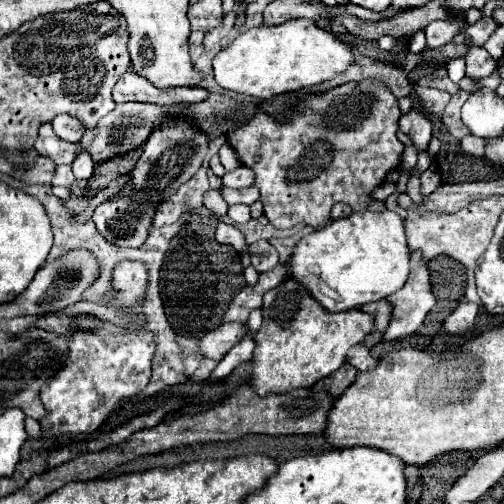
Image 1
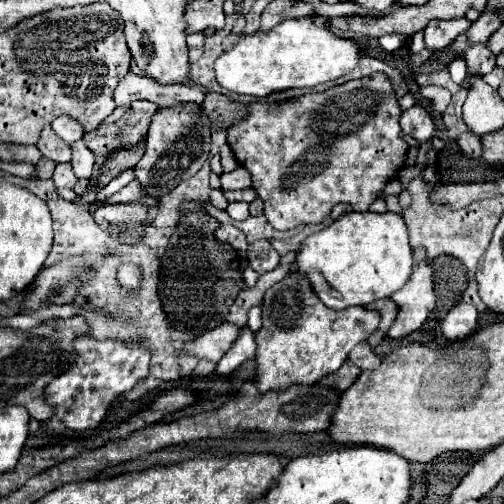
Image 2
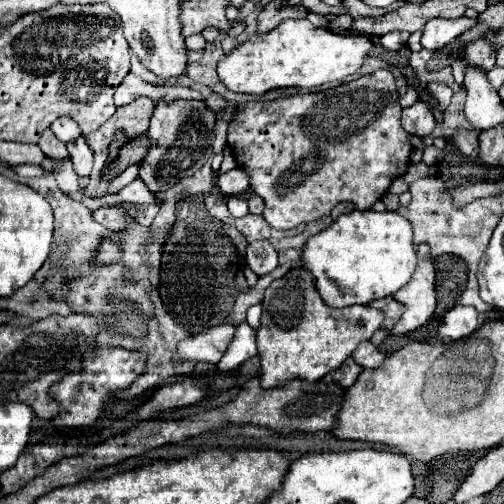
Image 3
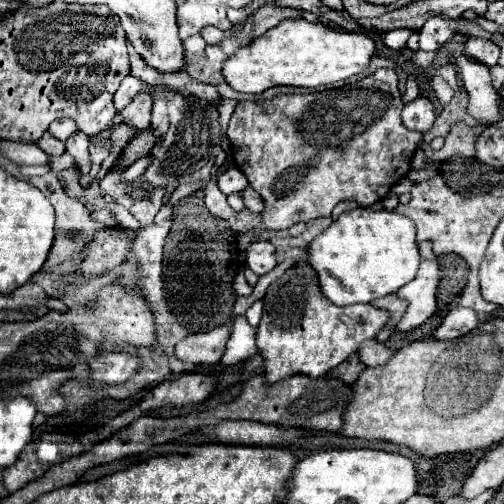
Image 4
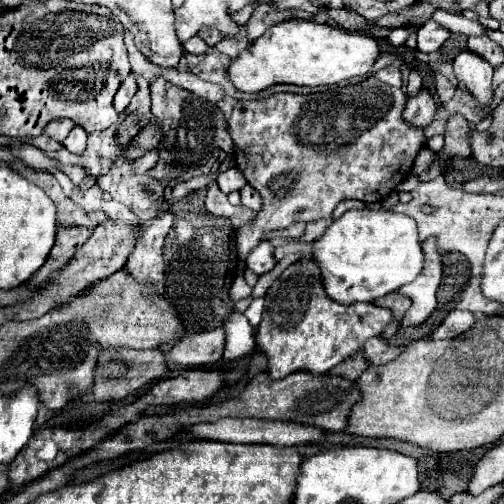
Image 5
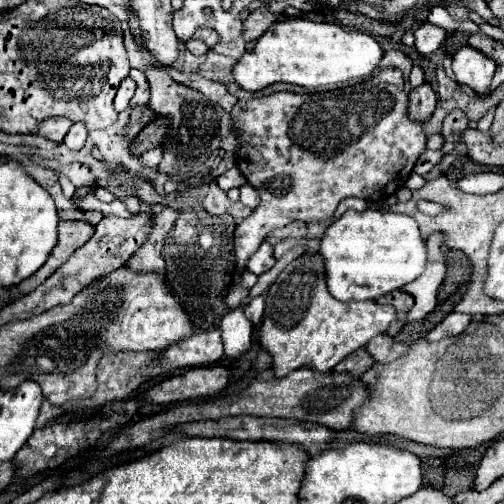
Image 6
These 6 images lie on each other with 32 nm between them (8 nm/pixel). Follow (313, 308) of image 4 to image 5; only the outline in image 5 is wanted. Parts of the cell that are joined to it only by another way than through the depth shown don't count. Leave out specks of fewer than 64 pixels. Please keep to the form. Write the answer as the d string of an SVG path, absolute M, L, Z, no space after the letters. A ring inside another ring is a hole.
M300 260L288 266L268 288L256 344L268 356L268 374L272 380L300 370L326 374L352 352L360 350L368 338L378 336L388 326L388 320L390 312L374 304L332 304L324 296L316 264L312 260Z

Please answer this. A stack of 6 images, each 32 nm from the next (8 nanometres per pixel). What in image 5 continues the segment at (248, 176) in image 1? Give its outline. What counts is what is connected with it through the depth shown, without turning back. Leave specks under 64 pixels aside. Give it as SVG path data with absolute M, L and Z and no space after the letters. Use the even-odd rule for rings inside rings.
M228 168L226 172L220 172L218 174L218 178L216 178L216 182L218 182L218 186L220 186L220 190L224 192L224 194L230 194L230 192L234 192L234 190L242 190L248 182L244 180L244 174L238 170L238 168Z

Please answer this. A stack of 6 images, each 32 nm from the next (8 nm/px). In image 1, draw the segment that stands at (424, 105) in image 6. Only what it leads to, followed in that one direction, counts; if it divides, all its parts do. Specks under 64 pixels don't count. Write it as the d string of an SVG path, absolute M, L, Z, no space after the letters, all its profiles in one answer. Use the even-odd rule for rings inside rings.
M410 110L400 118L400 130L412 140L416 146L416 152L422 152L428 148L428 142L432 138L432 124L420 110Z

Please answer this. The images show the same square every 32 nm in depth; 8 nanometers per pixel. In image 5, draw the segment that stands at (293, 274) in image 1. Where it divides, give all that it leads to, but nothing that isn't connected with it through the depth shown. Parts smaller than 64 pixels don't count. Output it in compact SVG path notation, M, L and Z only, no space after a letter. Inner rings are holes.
M348 210L314 242L312 260L318 264L326 294L338 304L374 302L412 282L424 264L416 222L392 210Z

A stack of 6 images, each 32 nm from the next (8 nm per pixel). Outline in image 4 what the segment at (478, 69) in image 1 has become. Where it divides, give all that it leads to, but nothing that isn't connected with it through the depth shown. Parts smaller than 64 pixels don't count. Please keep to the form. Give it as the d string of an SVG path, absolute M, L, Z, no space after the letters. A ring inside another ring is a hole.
M470 38L470 40L466 42L464 54L466 54L468 58L472 58L472 60L488 66L488 68L492 68L492 66L496 66L496 62L498 62L500 48L498 48L494 42L486 40L486 38Z

